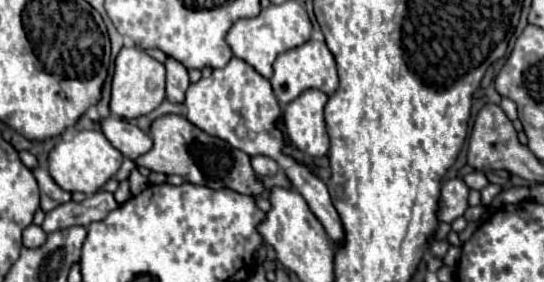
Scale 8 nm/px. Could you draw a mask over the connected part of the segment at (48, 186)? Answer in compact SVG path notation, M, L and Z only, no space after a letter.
M37 167L37 169L33 169L33 175L35 175L37 183L39 183L41 209L43 209L43 211L51 211L51 209L55 209L57 205L61 205L63 201L69 201L69 199L71 199L71 195L69 195L67 191L59 189L59 185L51 179L51 175L49 175L45 169Z

